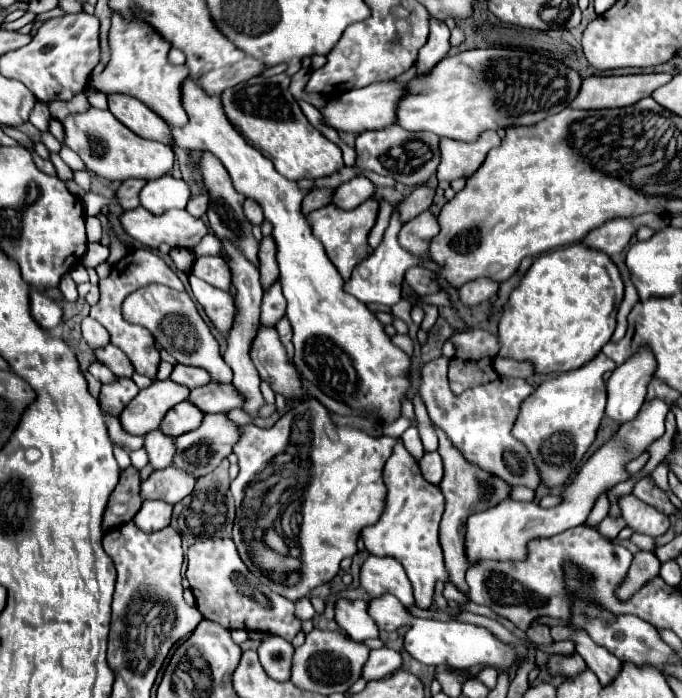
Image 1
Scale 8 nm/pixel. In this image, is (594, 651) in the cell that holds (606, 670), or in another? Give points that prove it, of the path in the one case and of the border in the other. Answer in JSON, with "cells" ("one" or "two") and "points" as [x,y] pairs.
{"cells":"one","points":[[601,661]]}

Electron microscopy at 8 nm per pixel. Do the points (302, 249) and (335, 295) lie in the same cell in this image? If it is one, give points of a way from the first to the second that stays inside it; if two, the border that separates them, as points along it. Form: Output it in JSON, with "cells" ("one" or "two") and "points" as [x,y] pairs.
{"cells":"one","points":[[311,258]]}

